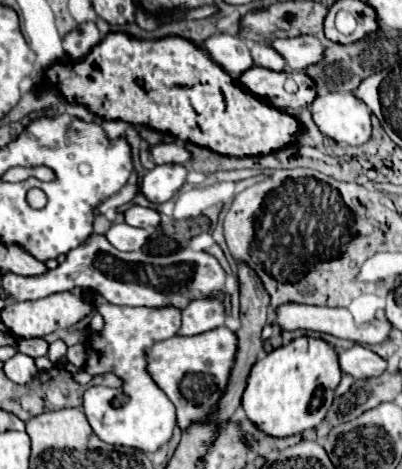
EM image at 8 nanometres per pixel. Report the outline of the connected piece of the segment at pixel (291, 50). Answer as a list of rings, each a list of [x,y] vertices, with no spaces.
[[[296,36],[286,40],[276,38],[268,42],[268,46],[278,50],[278,54],[282,54],[292,70],[304,70],[306,66],[316,64],[324,56],[324,46],[314,36]]]

